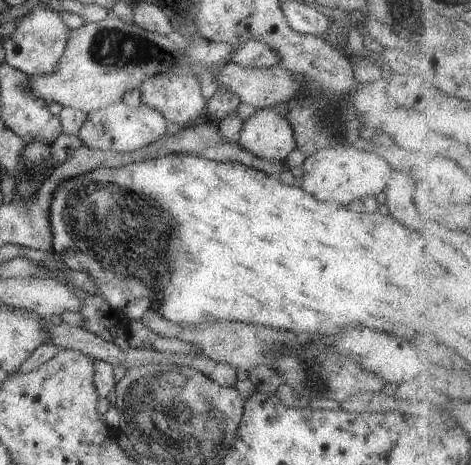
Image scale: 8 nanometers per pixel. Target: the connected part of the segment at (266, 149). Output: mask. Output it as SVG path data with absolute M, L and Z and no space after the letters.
M270 107L257 109L243 121L238 140L243 149L272 162L285 161L297 148L290 123Z

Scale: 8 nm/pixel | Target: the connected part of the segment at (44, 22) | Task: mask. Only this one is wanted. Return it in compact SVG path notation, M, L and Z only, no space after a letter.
M36 4L26 15L18 18L16 28L4 37L2 50L10 68L25 72L28 76L52 74L66 46L69 32L66 22L60 18L54 6Z

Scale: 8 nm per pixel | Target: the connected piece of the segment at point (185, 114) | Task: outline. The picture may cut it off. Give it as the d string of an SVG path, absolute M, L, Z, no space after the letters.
M156 74L139 87L141 104L156 108L168 122L189 126L207 106L200 88L198 79L190 74Z

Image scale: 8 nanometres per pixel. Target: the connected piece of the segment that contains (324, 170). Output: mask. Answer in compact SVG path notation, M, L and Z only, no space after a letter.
M342 145L314 152L305 157L302 166L303 177L299 184L306 192L320 202L335 202L343 206L358 198L376 197L385 190L393 169L393 163L388 162L383 153Z

